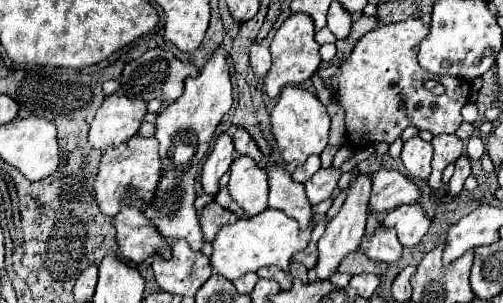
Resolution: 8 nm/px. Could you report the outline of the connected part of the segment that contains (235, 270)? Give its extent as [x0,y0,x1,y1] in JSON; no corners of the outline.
[211,209,313,281]

